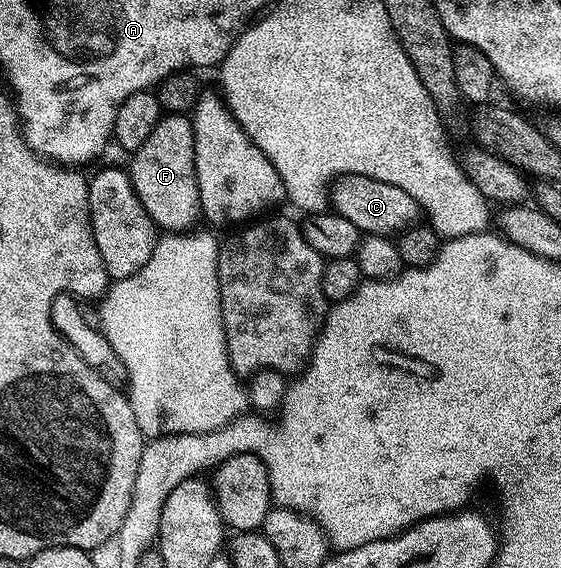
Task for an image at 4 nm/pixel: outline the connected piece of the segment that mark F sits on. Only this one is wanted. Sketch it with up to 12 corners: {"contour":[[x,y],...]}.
{"contour":[[164,115],[130,160],[156,229],[201,220],[192,121]]}

